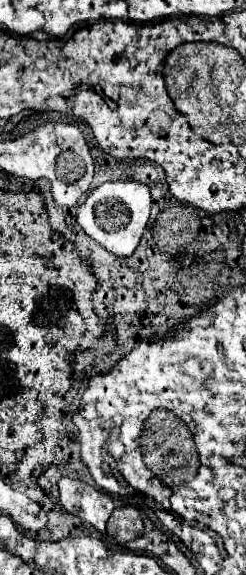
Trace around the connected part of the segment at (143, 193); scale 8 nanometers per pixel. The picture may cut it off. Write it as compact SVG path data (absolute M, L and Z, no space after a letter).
M113 181L103 183L89 193L85 203L77 209L77 223L91 239L95 239L113 255L129 257L141 241L141 235L149 221L149 209L151 193L147 185L139 181Z

